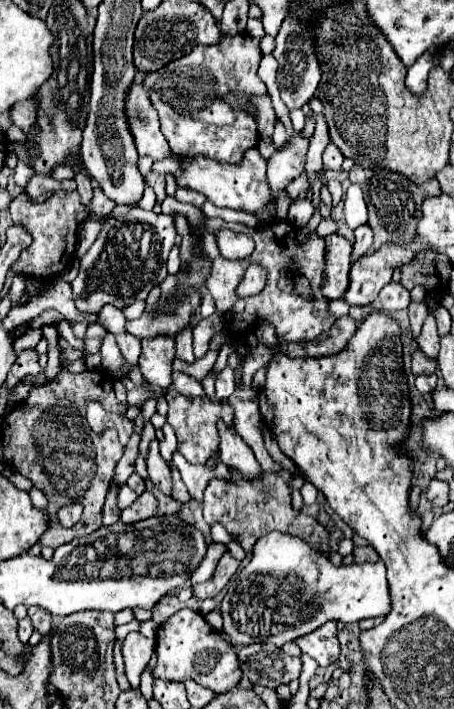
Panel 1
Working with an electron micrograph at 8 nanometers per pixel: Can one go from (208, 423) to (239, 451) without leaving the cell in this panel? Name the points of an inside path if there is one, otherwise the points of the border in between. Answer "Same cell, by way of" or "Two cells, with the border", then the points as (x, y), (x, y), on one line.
Two cells, with the border (218, 456), (220, 451), (220, 435), (218, 432), (218, 422), (224, 421), (226, 423), (226, 426), (229, 426), (229, 429), (235, 429)

